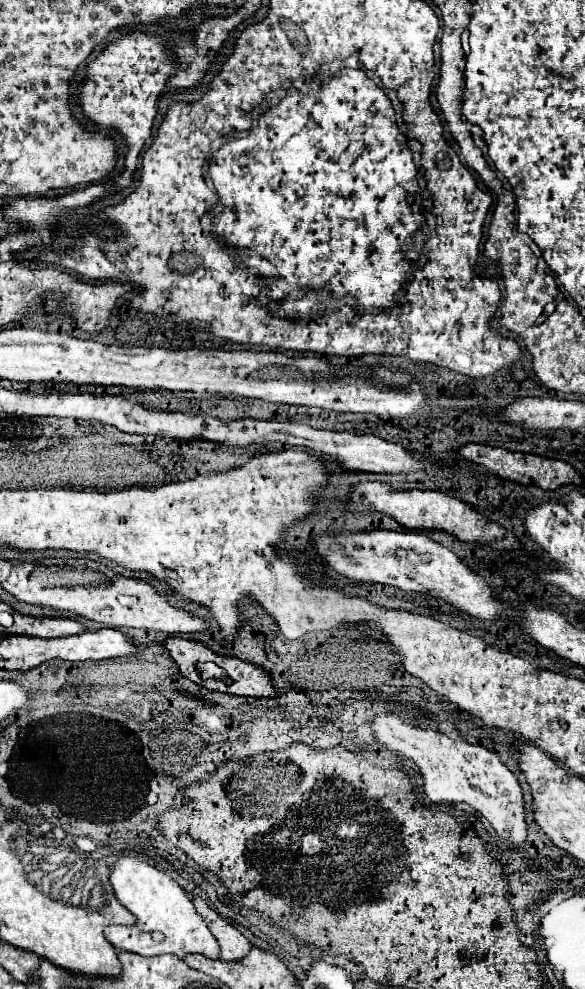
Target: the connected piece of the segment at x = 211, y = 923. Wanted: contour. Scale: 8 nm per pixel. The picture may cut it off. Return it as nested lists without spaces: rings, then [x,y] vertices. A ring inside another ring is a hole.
[[[201,897],[193,899],[193,903],[199,915],[205,919],[207,927],[211,929],[211,933],[215,935],[215,939],[219,941],[223,961],[239,961],[251,951],[251,943],[247,941],[247,937],[243,937],[233,925],[229,925],[221,915],[217,915],[217,911],[213,911]]]

